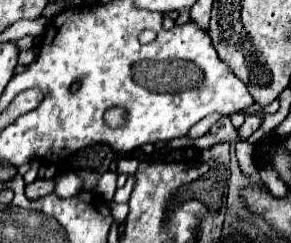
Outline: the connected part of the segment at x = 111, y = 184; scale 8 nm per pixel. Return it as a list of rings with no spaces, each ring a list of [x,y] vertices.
[[[107,171],[102,174],[99,178],[97,184],[97,192],[106,201],[111,201],[114,193],[117,189],[117,173],[112,171]]]

